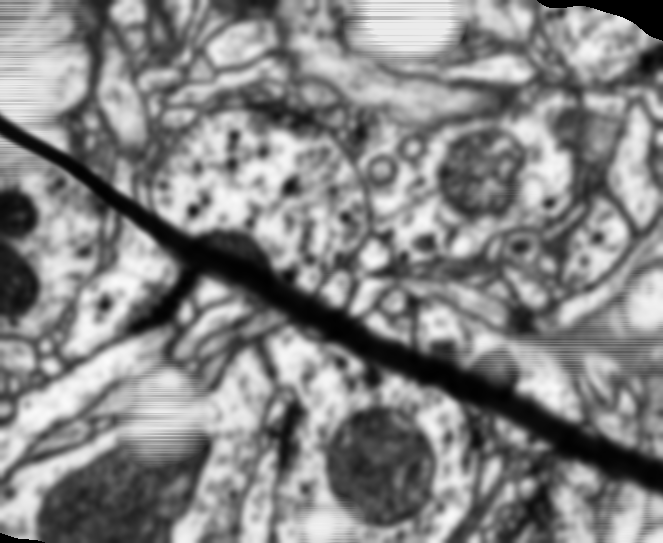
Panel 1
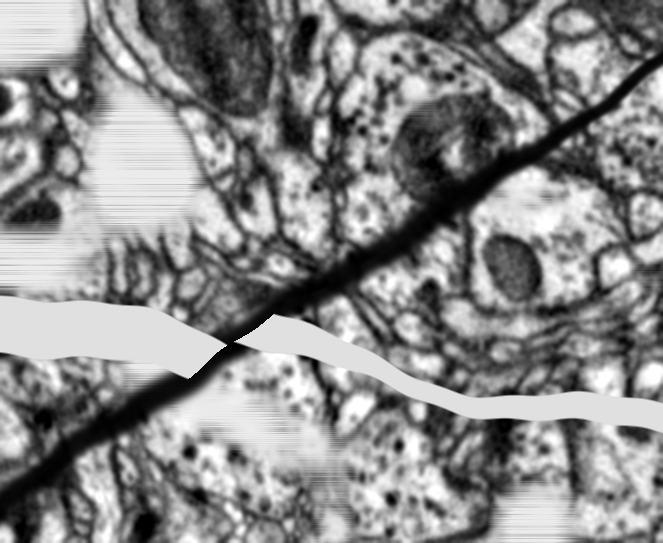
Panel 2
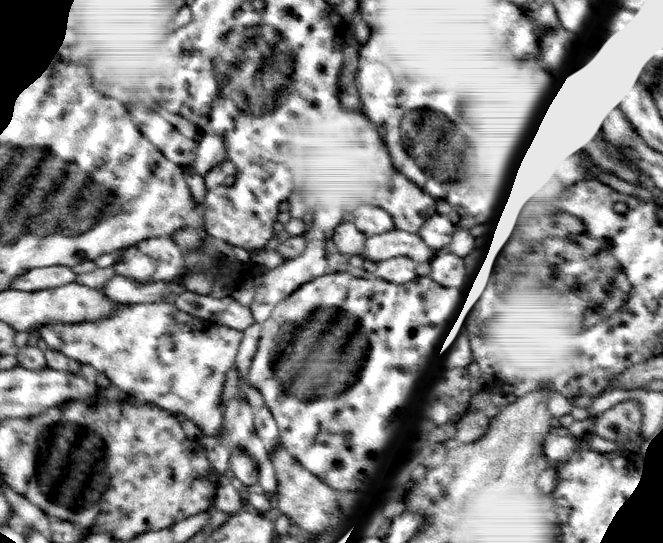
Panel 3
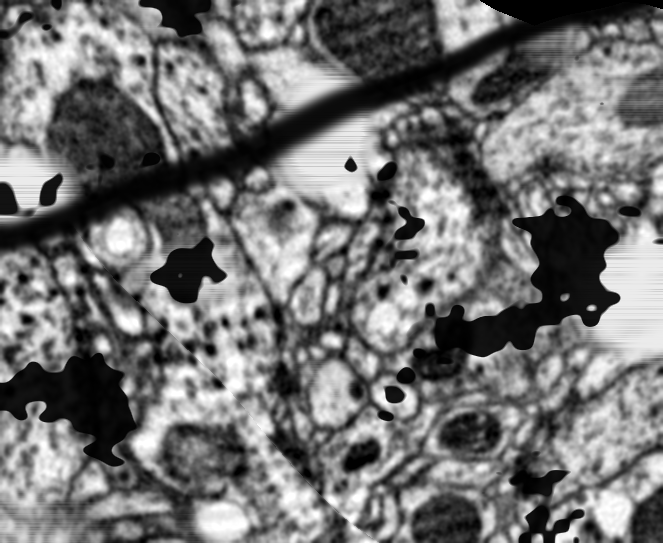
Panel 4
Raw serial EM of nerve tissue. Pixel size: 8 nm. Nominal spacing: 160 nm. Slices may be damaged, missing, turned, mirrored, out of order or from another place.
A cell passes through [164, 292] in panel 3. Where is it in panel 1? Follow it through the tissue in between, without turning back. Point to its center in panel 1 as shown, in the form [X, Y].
[209, 319]

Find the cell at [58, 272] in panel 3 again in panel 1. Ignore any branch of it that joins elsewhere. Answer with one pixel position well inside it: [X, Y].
[80, 430]

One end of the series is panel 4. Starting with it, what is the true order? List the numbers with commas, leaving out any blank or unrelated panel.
4, 2, 1, 3

